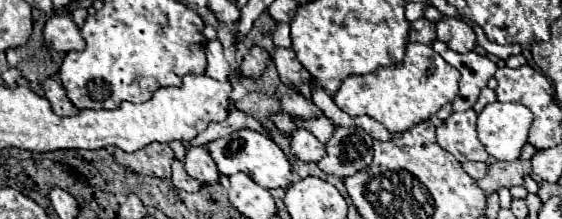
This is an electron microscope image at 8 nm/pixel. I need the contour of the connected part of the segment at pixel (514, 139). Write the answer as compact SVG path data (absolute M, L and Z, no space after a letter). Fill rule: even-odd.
M494 102L478 114L476 130L486 152L496 160L518 160L528 140L532 114L522 104Z

